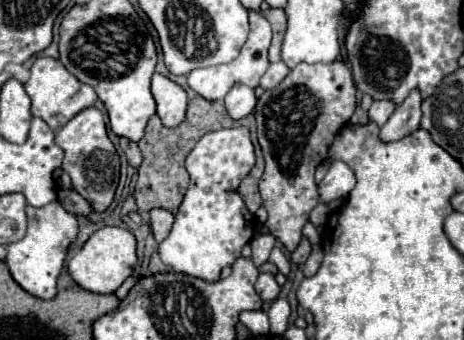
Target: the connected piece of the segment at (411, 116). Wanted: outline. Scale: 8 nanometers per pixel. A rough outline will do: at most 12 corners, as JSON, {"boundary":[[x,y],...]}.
{"boundary":[[420,90],[396,106],[382,126],[384,142],[408,136],[420,126]]}

